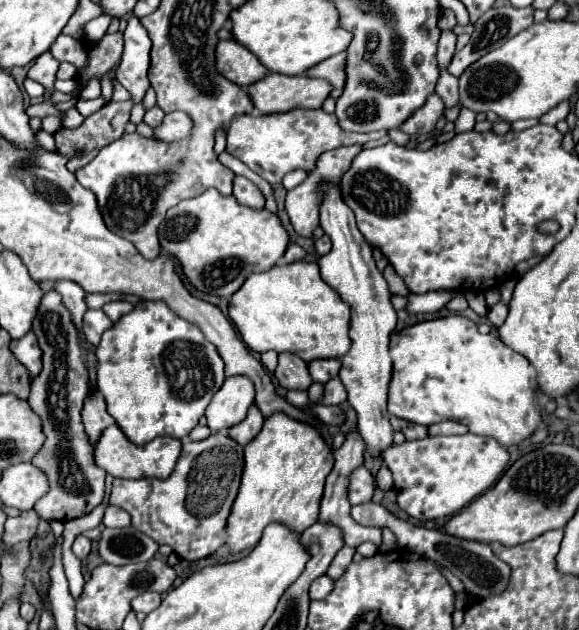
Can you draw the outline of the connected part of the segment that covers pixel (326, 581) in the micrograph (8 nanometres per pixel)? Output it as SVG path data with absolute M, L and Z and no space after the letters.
M320 576L310 586L310 598L312 600L322 600L322 598L328 596L328 592L332 592L332 588L334 588L334 580L328 578L328 576Z

